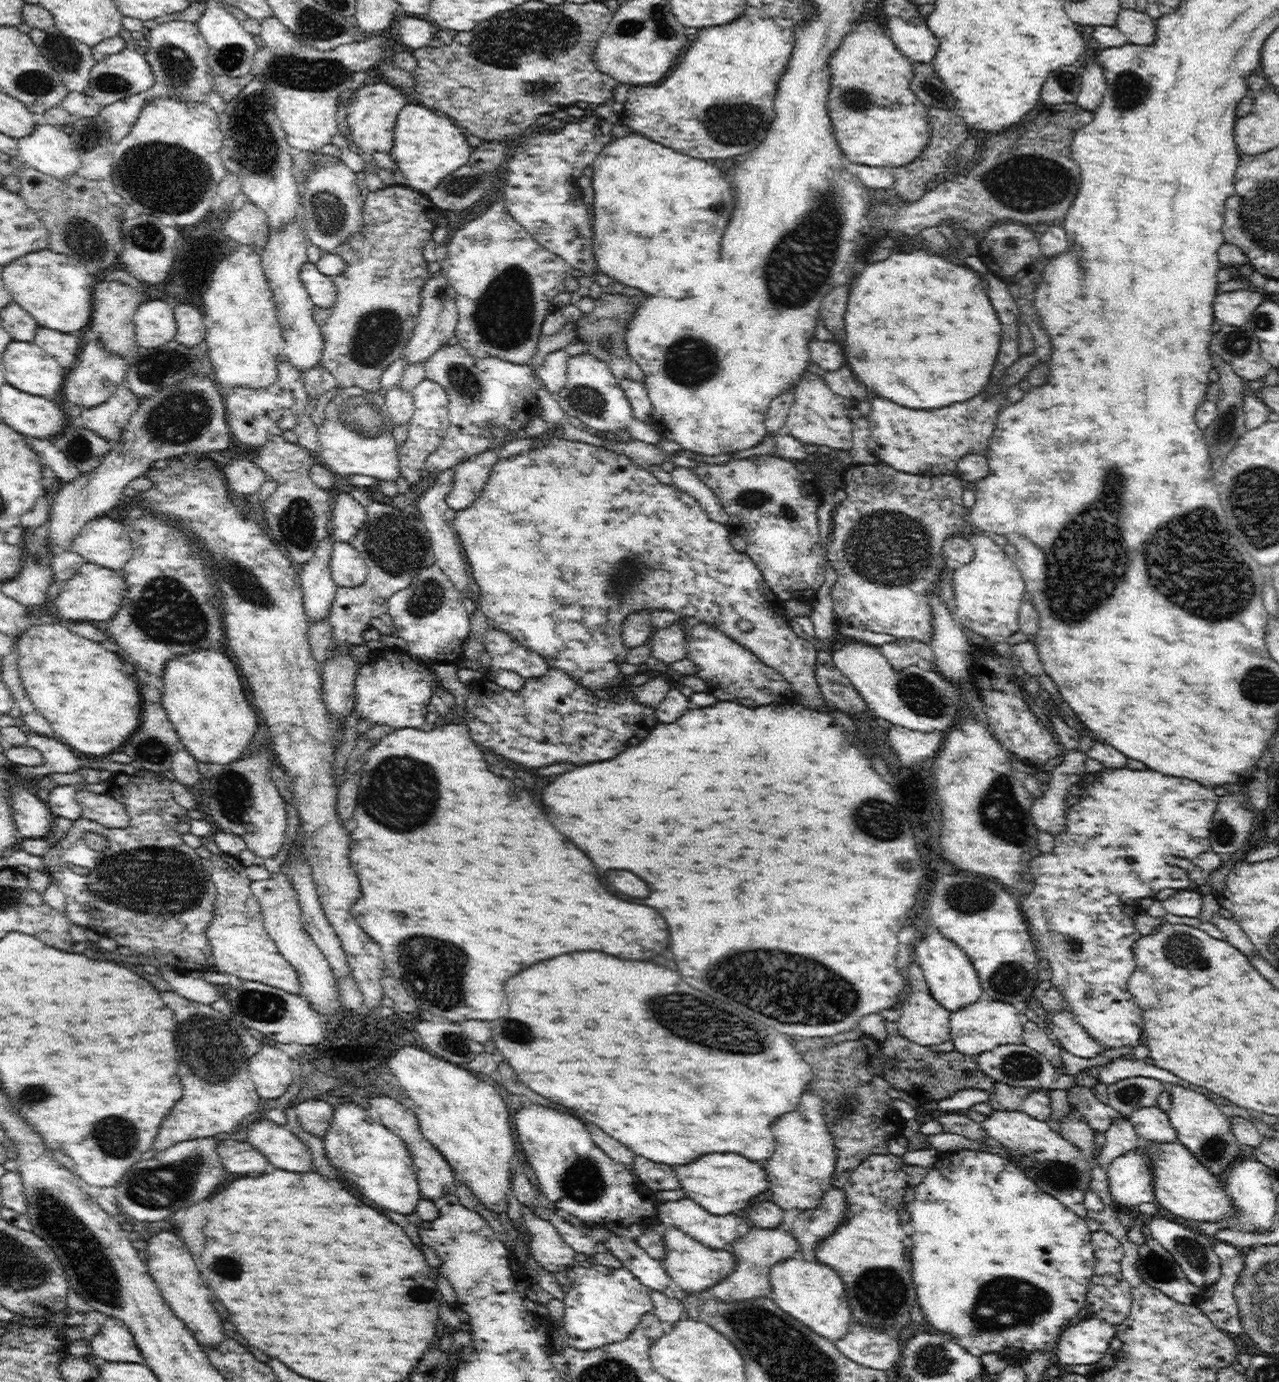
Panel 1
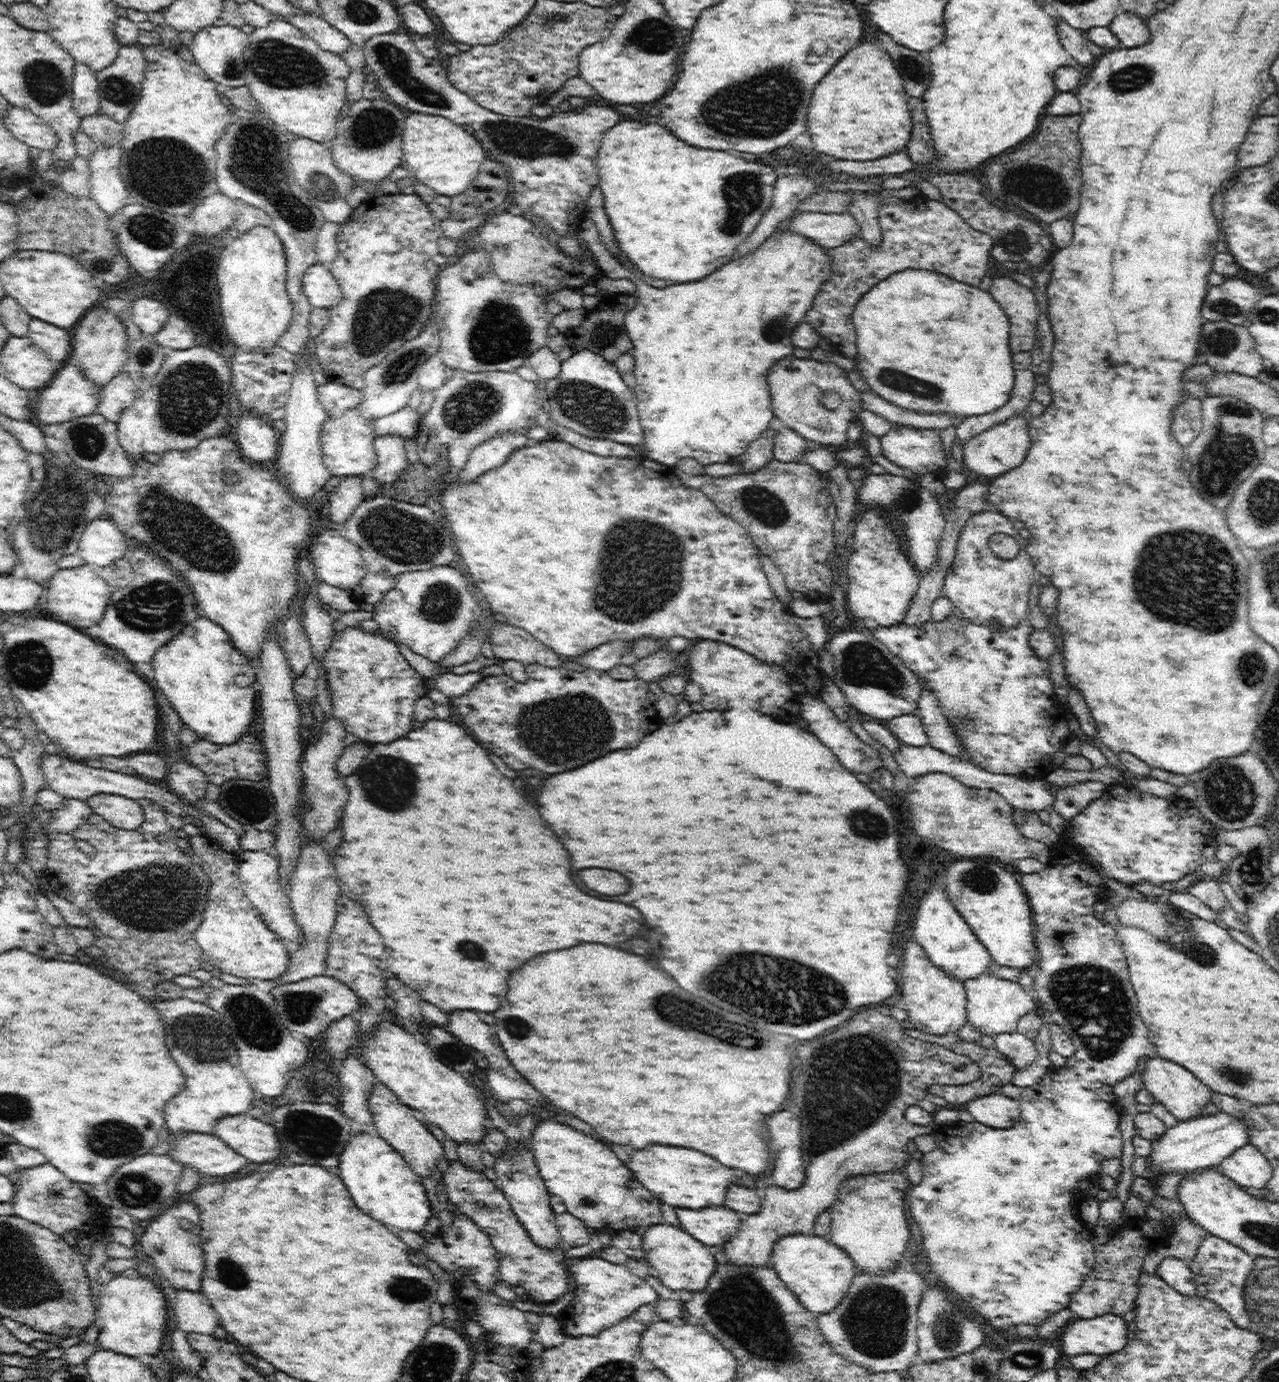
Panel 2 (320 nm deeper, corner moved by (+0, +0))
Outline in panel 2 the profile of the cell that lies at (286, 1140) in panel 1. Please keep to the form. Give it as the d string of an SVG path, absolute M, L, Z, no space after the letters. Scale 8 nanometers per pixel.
M242 1113L221 1118L213 1133L250 1162L262 1164L278 1158L278 1154L282 1152L274 1130L272 1124Z

